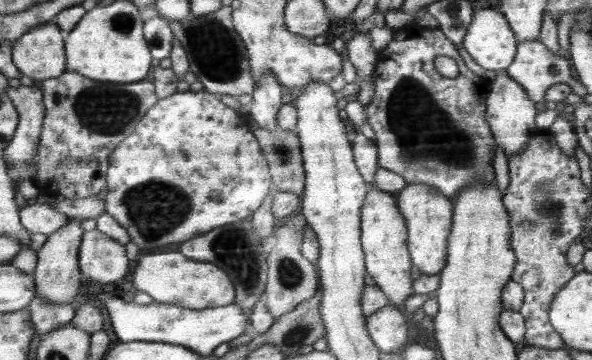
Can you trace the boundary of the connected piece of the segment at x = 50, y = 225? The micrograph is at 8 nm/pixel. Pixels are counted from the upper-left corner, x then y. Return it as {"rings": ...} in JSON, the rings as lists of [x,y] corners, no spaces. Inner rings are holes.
{"rings":[[[43,199],[39,203],[25,206],[22,209],[23,224],[32,233],[44,233],[47,236],[54,235],[71,221],[67,213],[62,213],[52,206],[52,201]]]}

